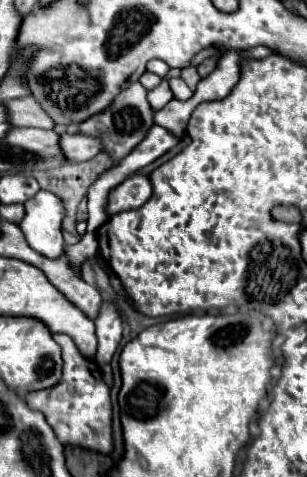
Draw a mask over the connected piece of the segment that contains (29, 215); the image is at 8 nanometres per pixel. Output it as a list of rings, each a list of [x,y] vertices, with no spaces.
[[[39,191],[33,199],[25,203],[25,217],[21,219],[19,227],[31,249],[49,259],[61,259],[65,253],[61,221],[61,199],[49,191]]]

